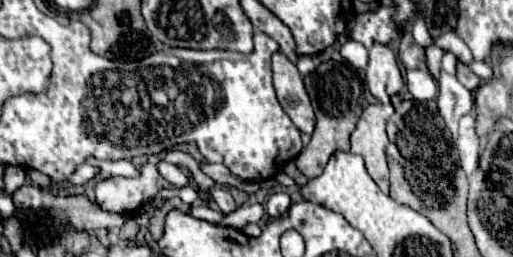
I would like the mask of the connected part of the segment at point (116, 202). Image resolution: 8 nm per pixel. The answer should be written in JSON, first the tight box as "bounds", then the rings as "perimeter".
{"bounds":[96,164,160,214],"perimeter":[[[144,164],[140,178],[114,176],[96,184],[96,204],[106,212],[136,214],[150,198],[160,192],[158,170],[154,164]]]}

